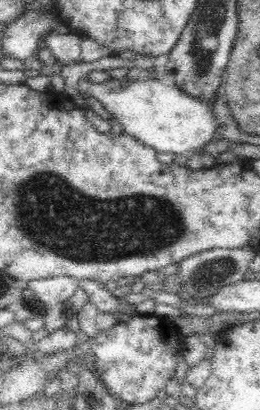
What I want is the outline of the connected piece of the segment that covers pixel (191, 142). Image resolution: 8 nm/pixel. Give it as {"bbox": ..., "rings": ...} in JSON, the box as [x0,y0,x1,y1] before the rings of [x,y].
{"bbox":[78,77,221,155],"rings":[[[84,77],[79,80],[78,88],[80,92],[99,100],[112,118],[119,120],[122,130],[156,152],[190,155],[206,144],[221,139],[218,138],[219,123],[212,105],[183,92],[176,84],[167,86],[165,80],[139,79],[124,84],[121,79],[109,79],[108,82],[93,84],[88,77]]]}

